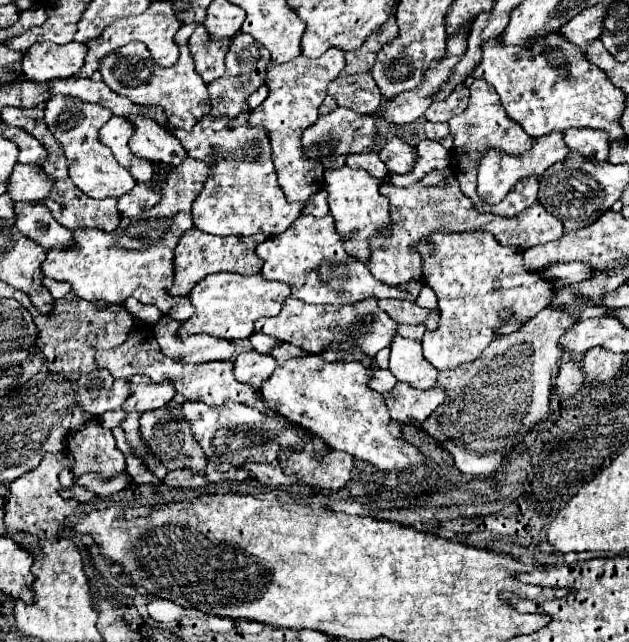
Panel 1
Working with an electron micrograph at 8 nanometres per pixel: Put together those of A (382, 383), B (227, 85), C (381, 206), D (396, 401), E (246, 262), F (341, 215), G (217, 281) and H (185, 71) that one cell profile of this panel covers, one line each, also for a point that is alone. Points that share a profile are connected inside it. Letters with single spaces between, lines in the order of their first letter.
A
B
C F
D
E
G
H

